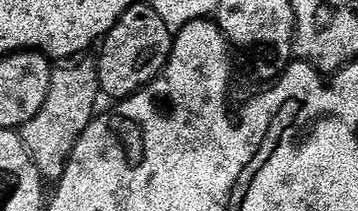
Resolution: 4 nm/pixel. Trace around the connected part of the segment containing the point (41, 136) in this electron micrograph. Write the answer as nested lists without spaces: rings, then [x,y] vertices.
[[[72,61],[67,65],[57,66],[53,70],[52,84],[50,85],[50,93],[46,97],[46,105],[42,105],[38,117],[31,119],[26,126],[19,128],[18,131],[19,137],[26,145],[26,149],[34,161],[41,179],[45,181],[58,181],[64,176],[64,170],[68,164],[68,158],[72,155],[72,150],[76,148],[82,133],[86,133],[86,129],[92,124],[92,120],[98,111],[98,108],[96,108],[96,98],[101,98],[102,92],[95,62],[80,62],[84,61]]]

